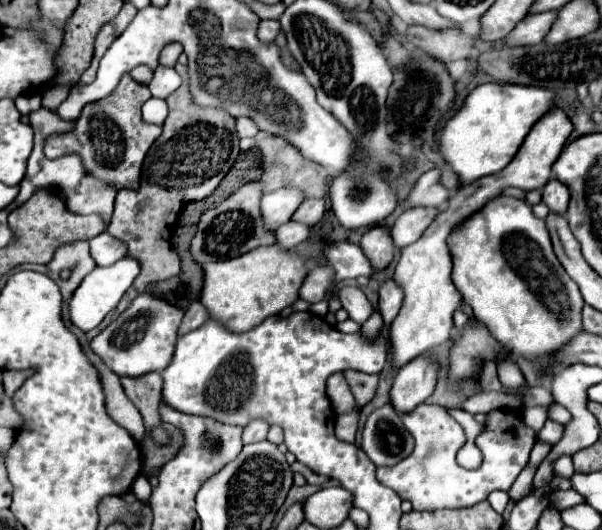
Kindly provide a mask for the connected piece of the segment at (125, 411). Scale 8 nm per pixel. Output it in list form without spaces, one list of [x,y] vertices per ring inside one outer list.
[[[107,366],[99,370],[99,376],[103,380],[103,386],[105,386],[105,396],[107,396],[107,412],[111,414],[111,418],[129,430],[129,434],[135,438],[135,440],[141,440],[145,436],[145,426],[143,426],[143,418],[139,414],[139,410],[133,406],[133,402],[125,396],[123,392],[123,386],[119,382],[119,376],[109,370]]]

